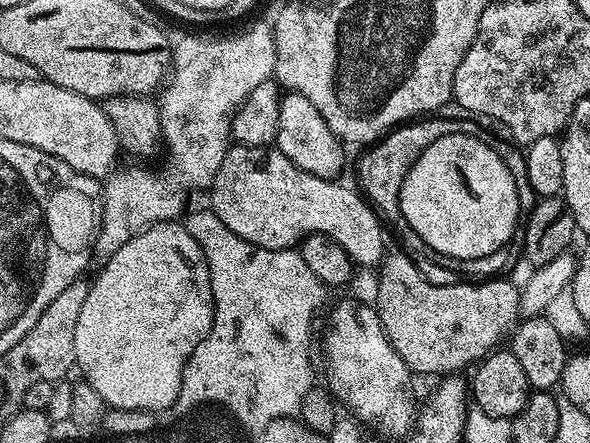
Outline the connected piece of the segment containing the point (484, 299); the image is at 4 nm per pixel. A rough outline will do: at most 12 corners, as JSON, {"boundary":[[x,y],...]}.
{"boundary":[[404,249],[375,309],[414,374],[453,376],[502,345],[509,280],[440,290]]}

